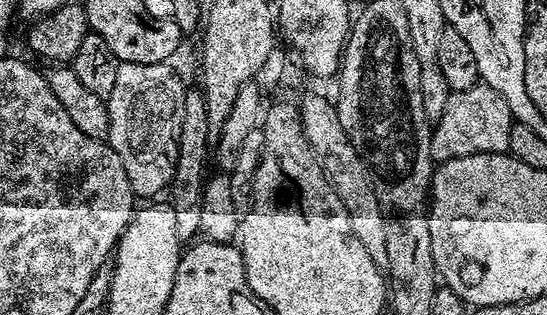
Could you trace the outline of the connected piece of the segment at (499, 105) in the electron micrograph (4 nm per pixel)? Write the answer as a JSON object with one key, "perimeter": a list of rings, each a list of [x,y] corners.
{"perimeter":[[[478,83],[473,89],[453,93],[432,129],[430,151],[433,162],[449,161],[470,153],[508,153],[513,124],[506,99],[488,85]]]}

